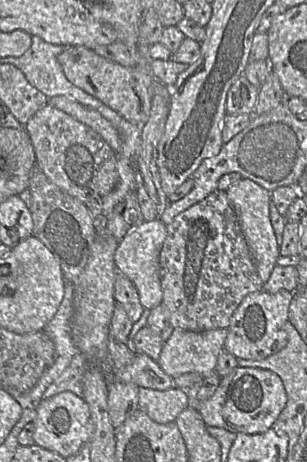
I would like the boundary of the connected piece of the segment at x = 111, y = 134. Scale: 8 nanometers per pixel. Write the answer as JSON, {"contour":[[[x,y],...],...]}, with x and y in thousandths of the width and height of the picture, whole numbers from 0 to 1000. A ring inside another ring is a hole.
{"contour":[[[176,208],[160,214],[156,225],[300,277],[345,305],[375,331],[391,325],[397,305],[388,286],[319,242],[215,208]]]}

